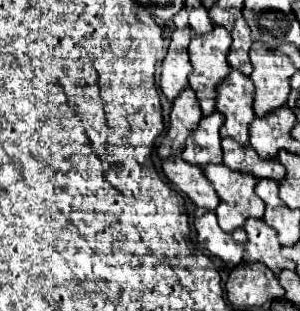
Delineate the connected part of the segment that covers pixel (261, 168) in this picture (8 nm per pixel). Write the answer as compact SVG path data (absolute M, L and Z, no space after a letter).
M222 139L224 165L232 171L250 173L254 177L270 177L280 181L284 177L284 165L278 159L262 159L252 147L242 147L232 139Z

